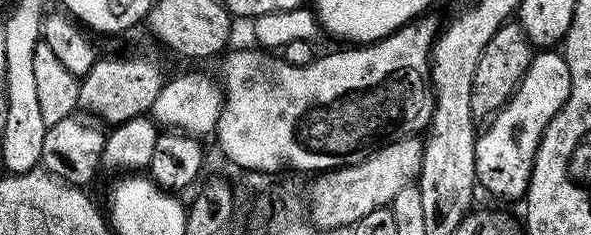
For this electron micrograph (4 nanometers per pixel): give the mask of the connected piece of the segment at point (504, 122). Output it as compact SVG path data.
M538 51L535 52L532 63L520 79L518 90L514 92L503 109L498 110L493 117L489 118L486 130L481 130L476 139L476 175L477 184L482 185L490 193L495 193L498 197L518 197L525 198L526 189L530 186L532 171L534 170L534 160L536 151L540 147L540 139L548 127L548 123L564 107L564 103L570 94L570 72L565 56L558 51Z

